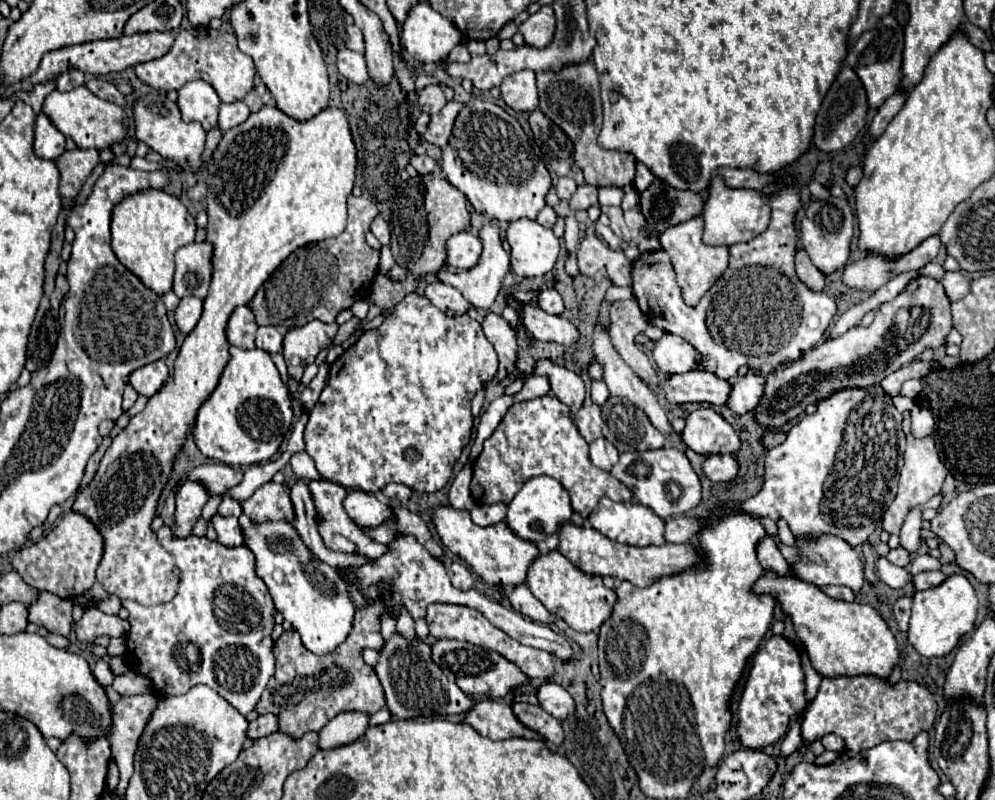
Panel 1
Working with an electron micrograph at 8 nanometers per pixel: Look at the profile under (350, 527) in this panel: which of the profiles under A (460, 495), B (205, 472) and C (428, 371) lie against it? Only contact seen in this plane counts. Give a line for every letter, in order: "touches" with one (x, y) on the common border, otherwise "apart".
A: apart
B: apart
C: touches (333, 483)

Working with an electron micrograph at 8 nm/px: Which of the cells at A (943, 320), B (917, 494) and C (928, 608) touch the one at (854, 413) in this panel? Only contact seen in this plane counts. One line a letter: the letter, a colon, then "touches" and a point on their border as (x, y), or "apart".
A: touches (847, 387)
B: touches (892, 500)
C: apart

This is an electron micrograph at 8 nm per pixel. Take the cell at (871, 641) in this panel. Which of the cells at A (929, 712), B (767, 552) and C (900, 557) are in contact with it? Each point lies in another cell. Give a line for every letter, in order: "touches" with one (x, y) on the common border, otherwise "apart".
A: touches (855, 675)
B: touches (775, 572)
C: apart

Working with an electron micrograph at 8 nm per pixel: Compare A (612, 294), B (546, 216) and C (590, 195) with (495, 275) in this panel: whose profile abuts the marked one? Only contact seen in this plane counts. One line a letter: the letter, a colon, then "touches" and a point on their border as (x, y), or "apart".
A: apart
B: apart
C: apart

